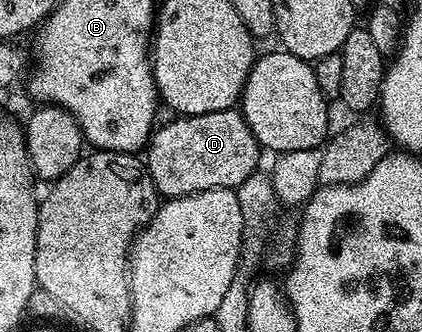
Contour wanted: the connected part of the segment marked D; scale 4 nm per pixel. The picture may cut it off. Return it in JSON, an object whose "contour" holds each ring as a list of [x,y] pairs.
{"contour":[[[233,107],[193,117],[176,115],[171,119],[173,121],[166,122],[164,126],[161,124],[153,132],[146,146],[146,154],[148,153],[146,164],[150,171],[150,179],[154,179],[154,187],[161,198],[185,197],[211,189],[235,190],[242,183],[242,179],[250,176],[261,164],[262,146],[254,139],[244,114],[239,108]]]}

